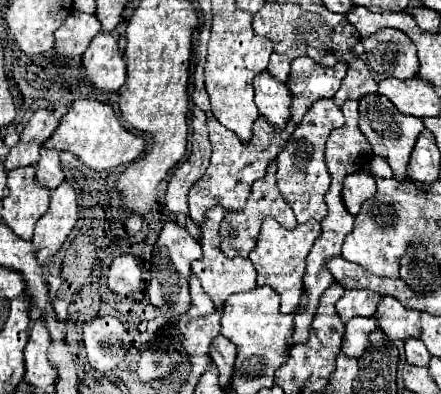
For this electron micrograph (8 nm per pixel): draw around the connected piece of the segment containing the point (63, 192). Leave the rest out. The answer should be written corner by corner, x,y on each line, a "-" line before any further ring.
63,182
59,188
51,192
51,206
47,214
37,222
35,236
33,236
33,248
41,250
47,248
51,254
55,254
69,232
73,230
77,222
77,202
75,202
75,190
71,184

